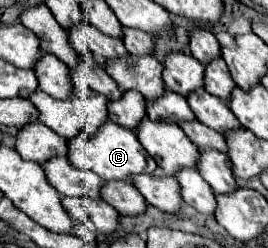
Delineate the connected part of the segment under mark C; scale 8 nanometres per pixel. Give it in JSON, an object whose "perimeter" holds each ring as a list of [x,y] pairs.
{"perimeter":[[[106,120],[96,134],[78,134],[76,138],[68,140],[68,156],[74,166],[96,172],[102,180],[130,180],[132,174],[152,174],[156,170],[154,158],[146,154],[142,144],[138,142],[132,130],[118,126],[116,122]]]}

